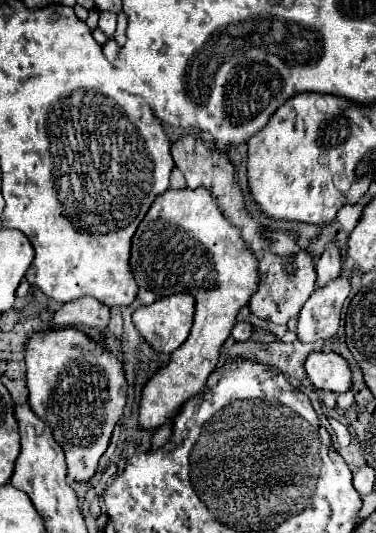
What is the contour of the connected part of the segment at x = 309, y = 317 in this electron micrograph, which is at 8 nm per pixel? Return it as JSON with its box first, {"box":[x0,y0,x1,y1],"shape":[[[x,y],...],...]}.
{"box":[296,276,350,342],"shape":[[[340,276],[324,288],[316,288],[298,314],[296,336],[300,342],[332,338],[338,332],[342,304],[350,294],[348,278]]]}

